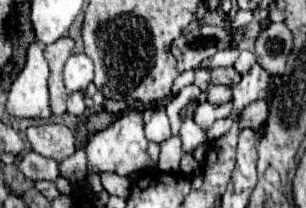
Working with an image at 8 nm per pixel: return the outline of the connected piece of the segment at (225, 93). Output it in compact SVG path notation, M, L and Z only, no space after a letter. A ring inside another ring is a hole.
M209 84L207 88L207 102L213 106L221 106L225 102L231 102L233 94L229 86L217 86L217 84Z

